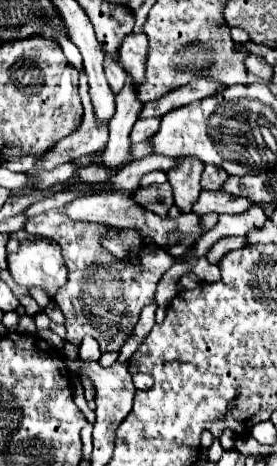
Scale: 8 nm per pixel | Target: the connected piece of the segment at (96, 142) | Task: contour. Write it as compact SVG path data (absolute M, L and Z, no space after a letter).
M83 71L79 75L79 95L83 106L82 127L66 137L60 139L60 143L54 145L54 151L48 153L42 163L38 167L34 167L30 173L38 171L38 169L54 169L56 165L62 165L66 161L84 157L94 153L96 149L104 149L106 141L108 141L108 127L106 125L96 125L96 119L92 115L92 103L90 103L90 95L88 95L88 79Z

